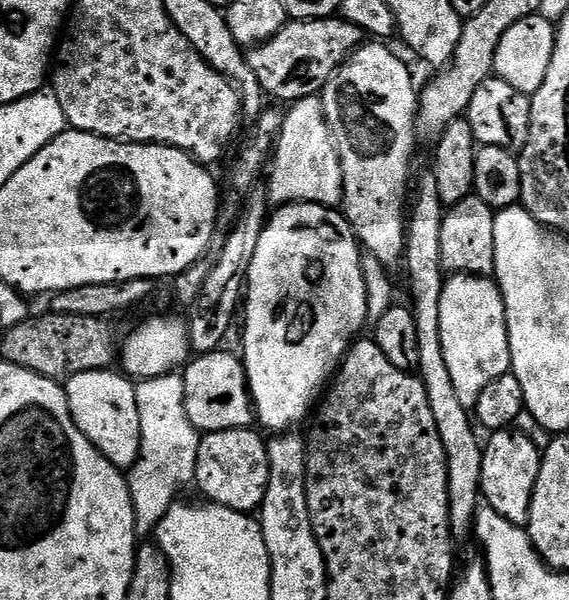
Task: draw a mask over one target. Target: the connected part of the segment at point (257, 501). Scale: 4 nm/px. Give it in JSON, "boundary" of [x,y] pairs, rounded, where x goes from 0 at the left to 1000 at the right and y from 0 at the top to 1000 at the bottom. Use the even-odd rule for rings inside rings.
{"boundary":[[[424,712],[406,718],[371,718],[355,725],[355,740],[344,762],[344,788],[341,805],[364,827],[367,837],[383,840],[385,845],[399,845],[409,852],[446,855],[459,847],[464,835],[464,822],[471,815],[471,795],[475,777],[471,775],[471,755],[467,753],[469,733],[459,732],[446,715]]]}

